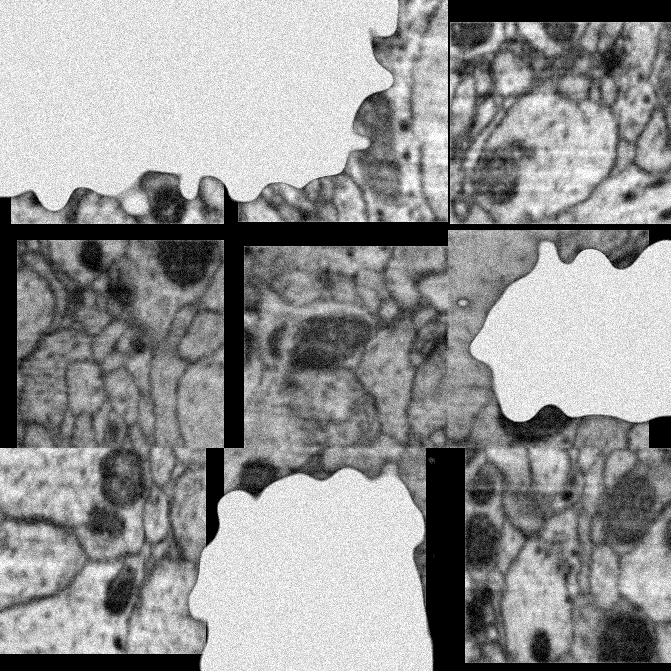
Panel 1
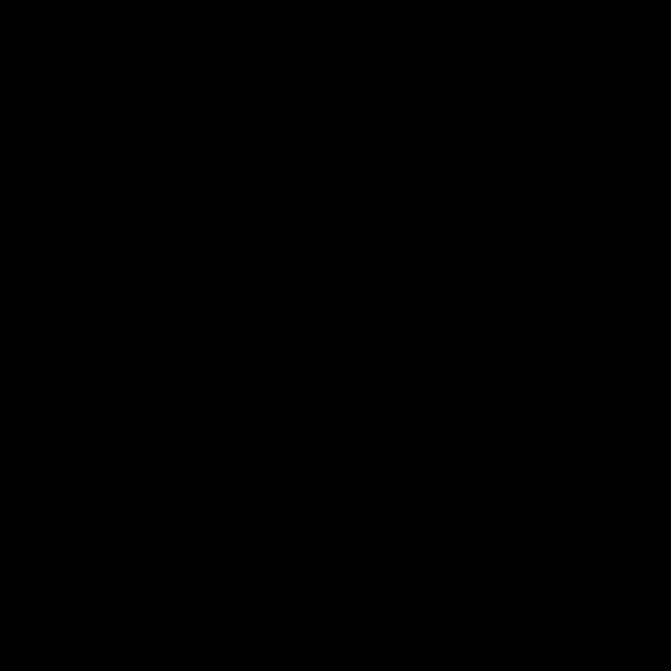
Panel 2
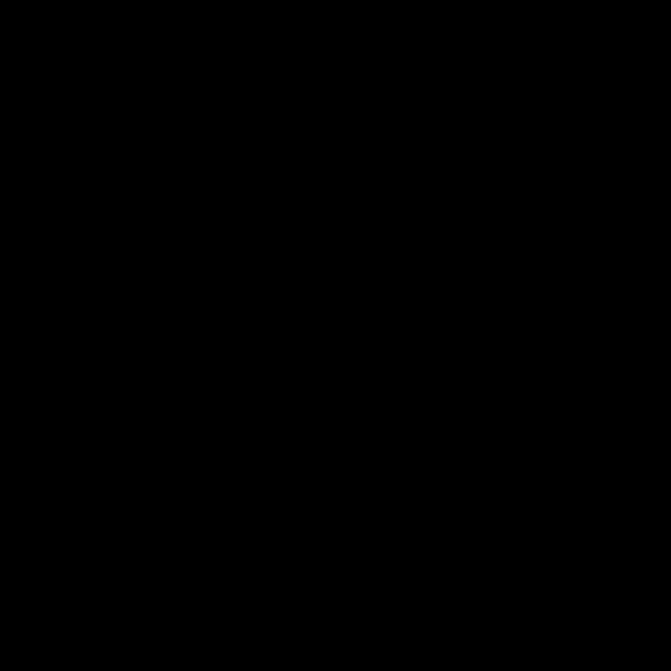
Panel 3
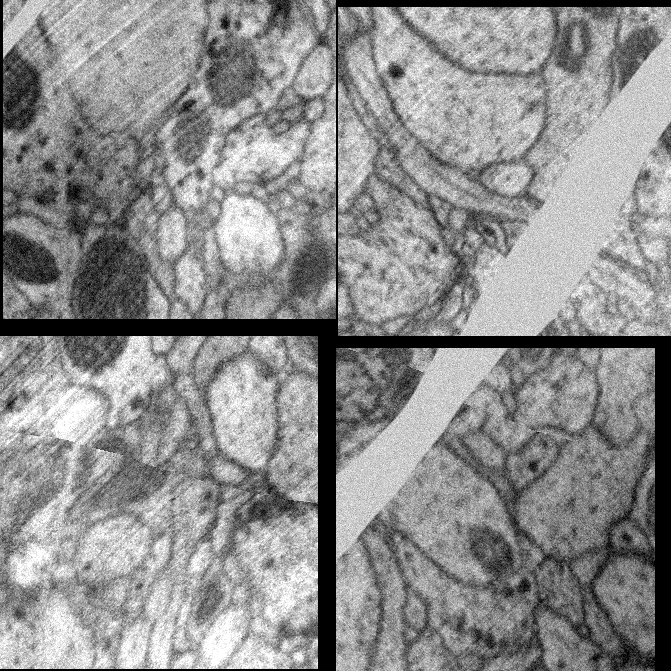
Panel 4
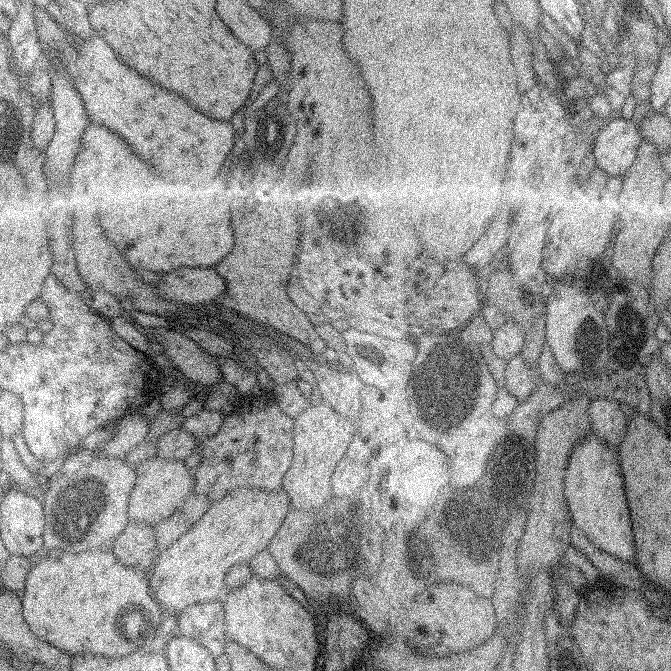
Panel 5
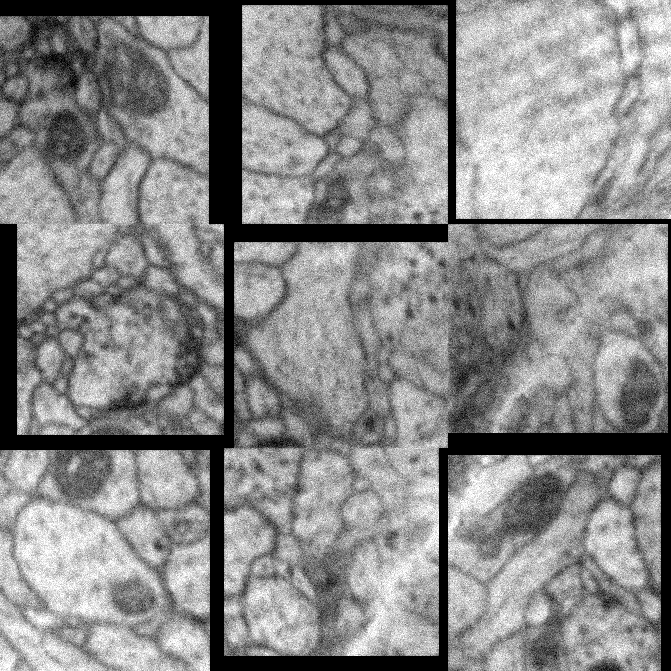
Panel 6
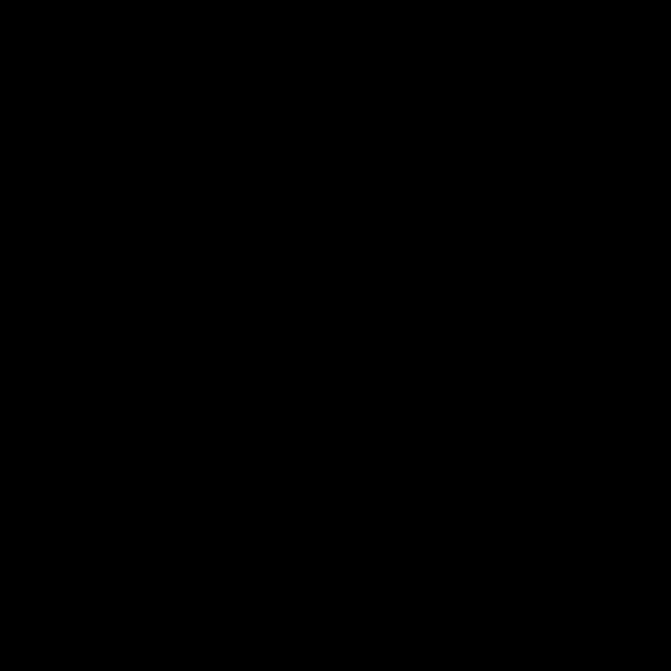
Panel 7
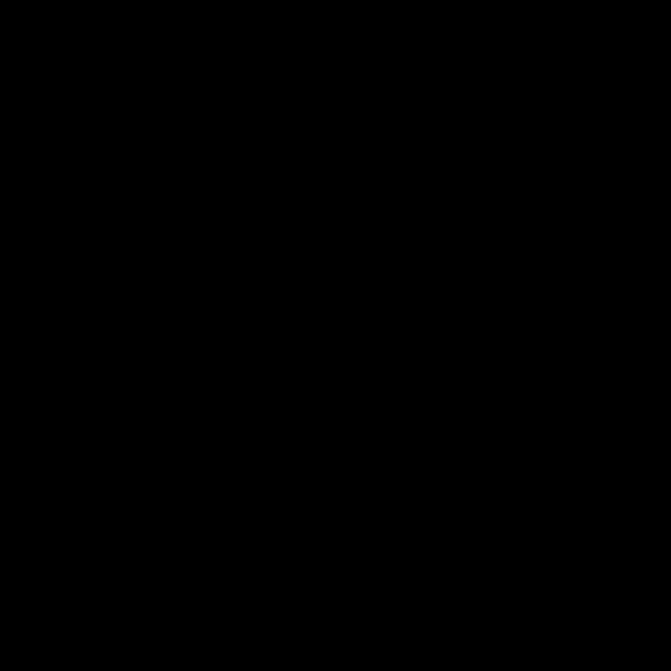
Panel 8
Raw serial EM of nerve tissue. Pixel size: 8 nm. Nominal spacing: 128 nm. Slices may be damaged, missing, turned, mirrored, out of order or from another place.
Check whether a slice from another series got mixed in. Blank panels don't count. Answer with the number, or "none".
none

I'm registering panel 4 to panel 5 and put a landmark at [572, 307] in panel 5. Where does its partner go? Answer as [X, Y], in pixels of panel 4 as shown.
[243, 222]

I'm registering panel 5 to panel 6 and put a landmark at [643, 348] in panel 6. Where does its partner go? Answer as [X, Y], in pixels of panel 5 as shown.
[589, 307]

